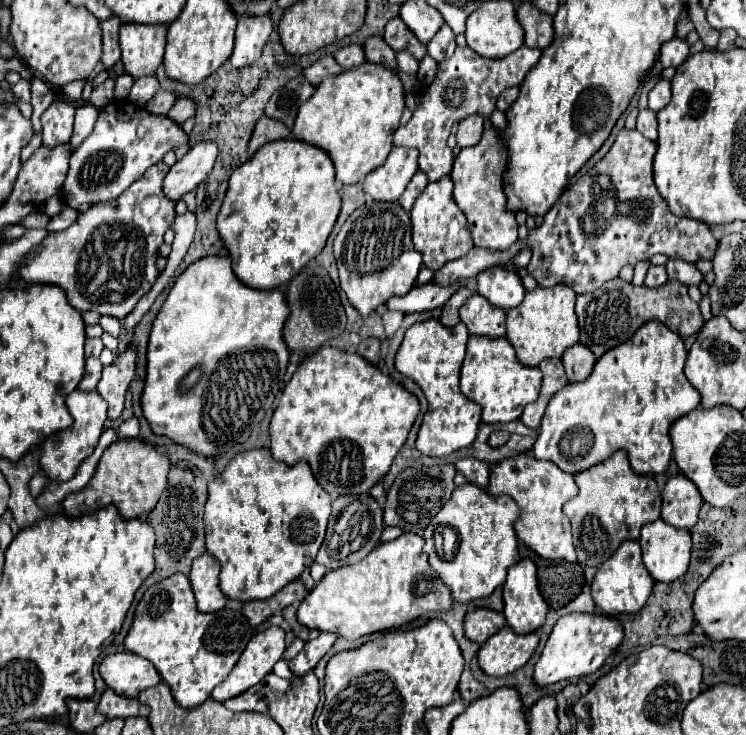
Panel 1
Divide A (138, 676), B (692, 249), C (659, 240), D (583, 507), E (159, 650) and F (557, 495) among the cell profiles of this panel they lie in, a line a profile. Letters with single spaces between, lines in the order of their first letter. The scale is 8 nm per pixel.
A
B C
D
E
F

